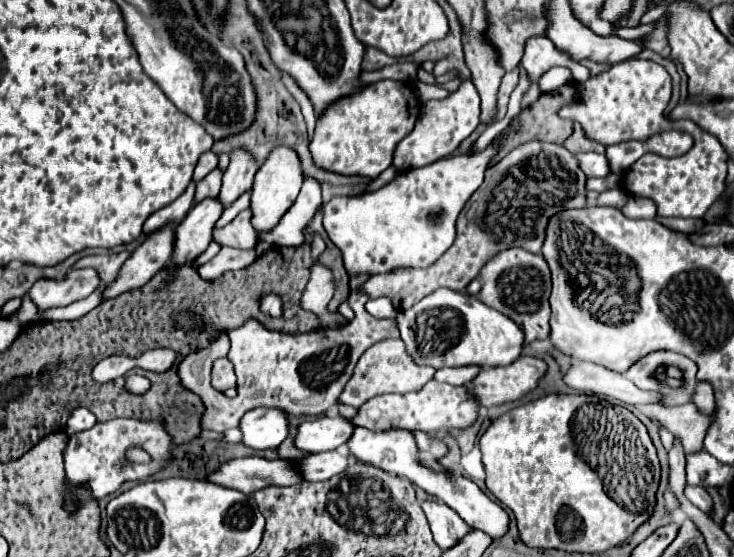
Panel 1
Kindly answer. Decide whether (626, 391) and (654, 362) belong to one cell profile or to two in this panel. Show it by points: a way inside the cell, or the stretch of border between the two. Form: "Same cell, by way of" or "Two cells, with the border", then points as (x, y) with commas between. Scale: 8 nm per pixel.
Two cells, with the border (625, 374), (625, 377), (628, 377), (629, 381), (632, 381), (639, 389), (660, 393), (663, 399), (660, 400), (659, 404)

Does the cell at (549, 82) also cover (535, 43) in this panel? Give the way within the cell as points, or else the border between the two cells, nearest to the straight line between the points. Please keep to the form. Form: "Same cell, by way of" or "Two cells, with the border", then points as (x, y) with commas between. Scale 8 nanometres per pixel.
Two cells, with the border (542, 93), (541, 89), (539, 89), (539, 79), (553, 67), (566, 67), (570, 69), (574, 82)

